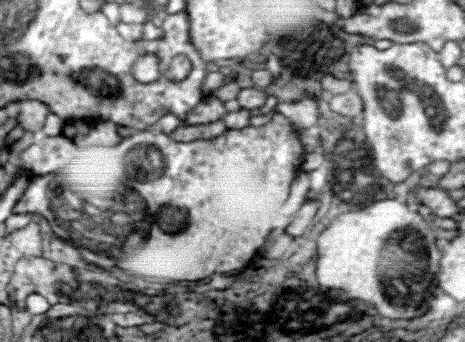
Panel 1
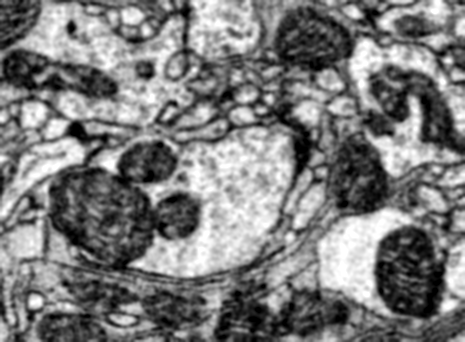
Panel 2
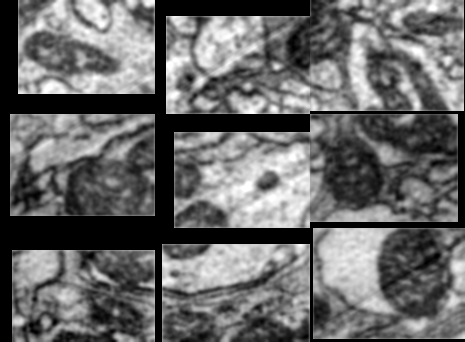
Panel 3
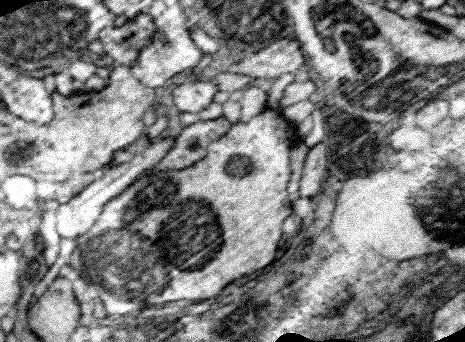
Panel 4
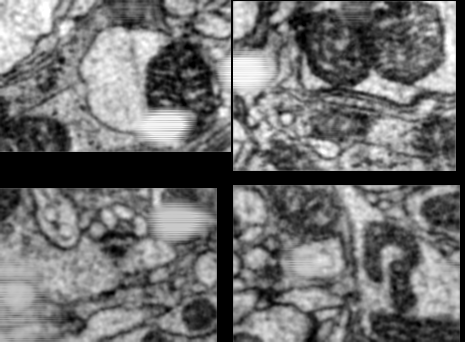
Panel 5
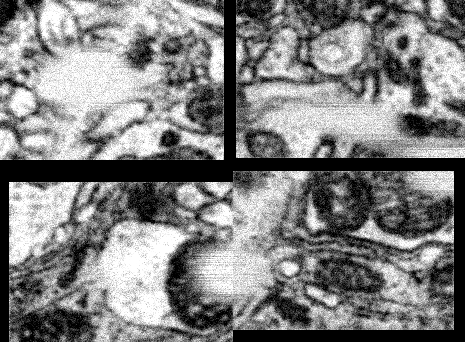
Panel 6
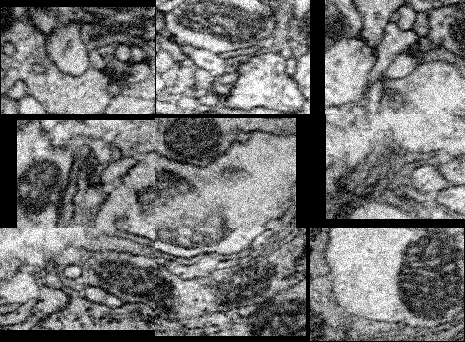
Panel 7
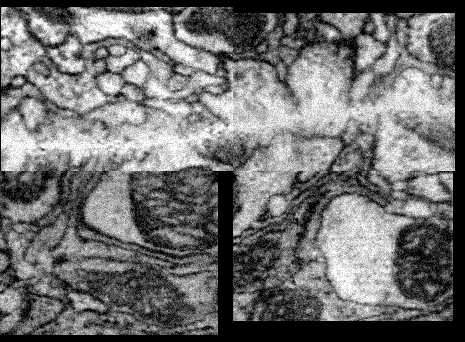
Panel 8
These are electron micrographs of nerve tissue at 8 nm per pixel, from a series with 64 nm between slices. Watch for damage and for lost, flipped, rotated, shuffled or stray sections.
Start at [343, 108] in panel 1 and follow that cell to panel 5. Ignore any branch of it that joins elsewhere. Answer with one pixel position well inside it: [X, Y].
[307, 299]

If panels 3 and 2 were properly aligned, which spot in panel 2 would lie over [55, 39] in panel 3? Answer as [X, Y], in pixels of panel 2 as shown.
[38, 59]

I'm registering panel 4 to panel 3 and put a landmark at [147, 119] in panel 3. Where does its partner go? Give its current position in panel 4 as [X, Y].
[122, 174]

